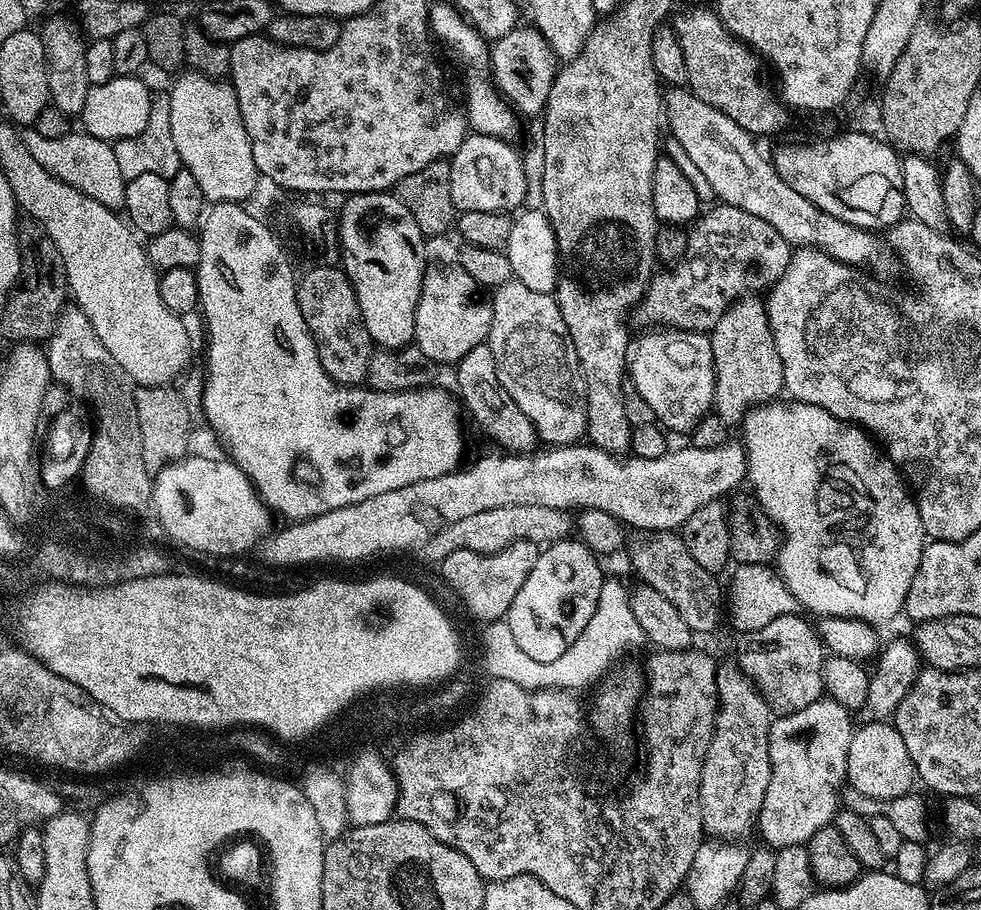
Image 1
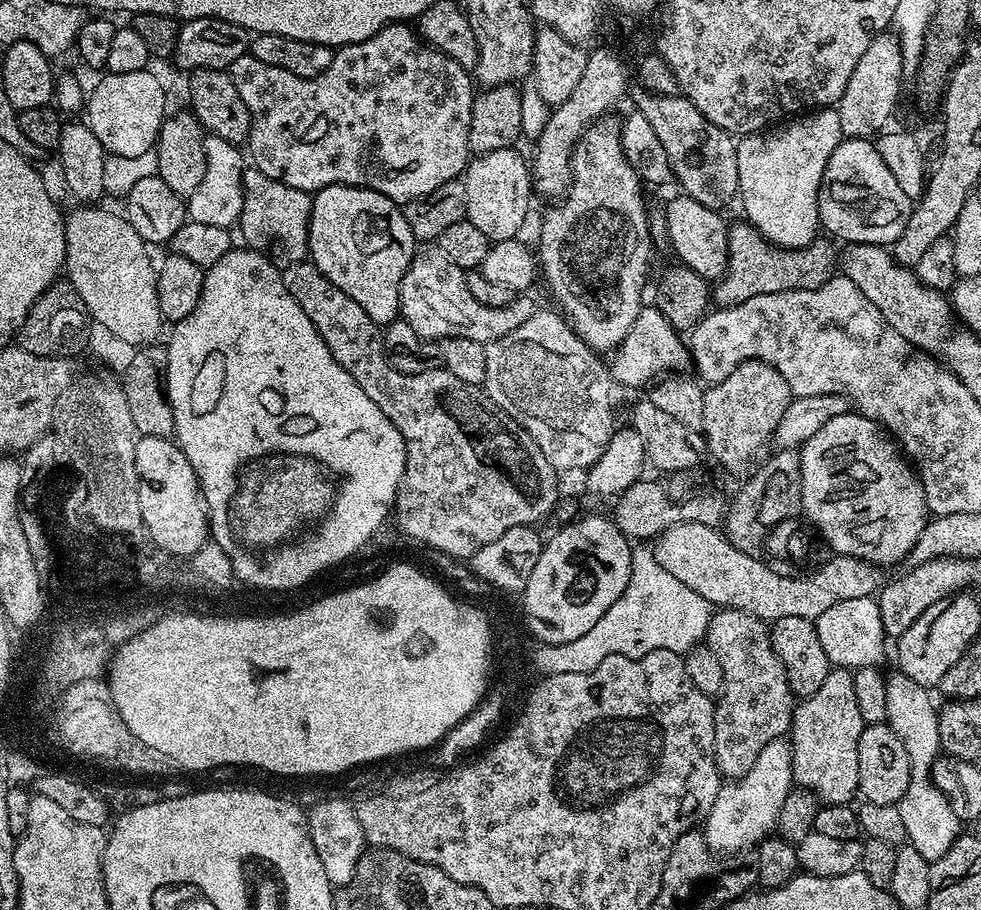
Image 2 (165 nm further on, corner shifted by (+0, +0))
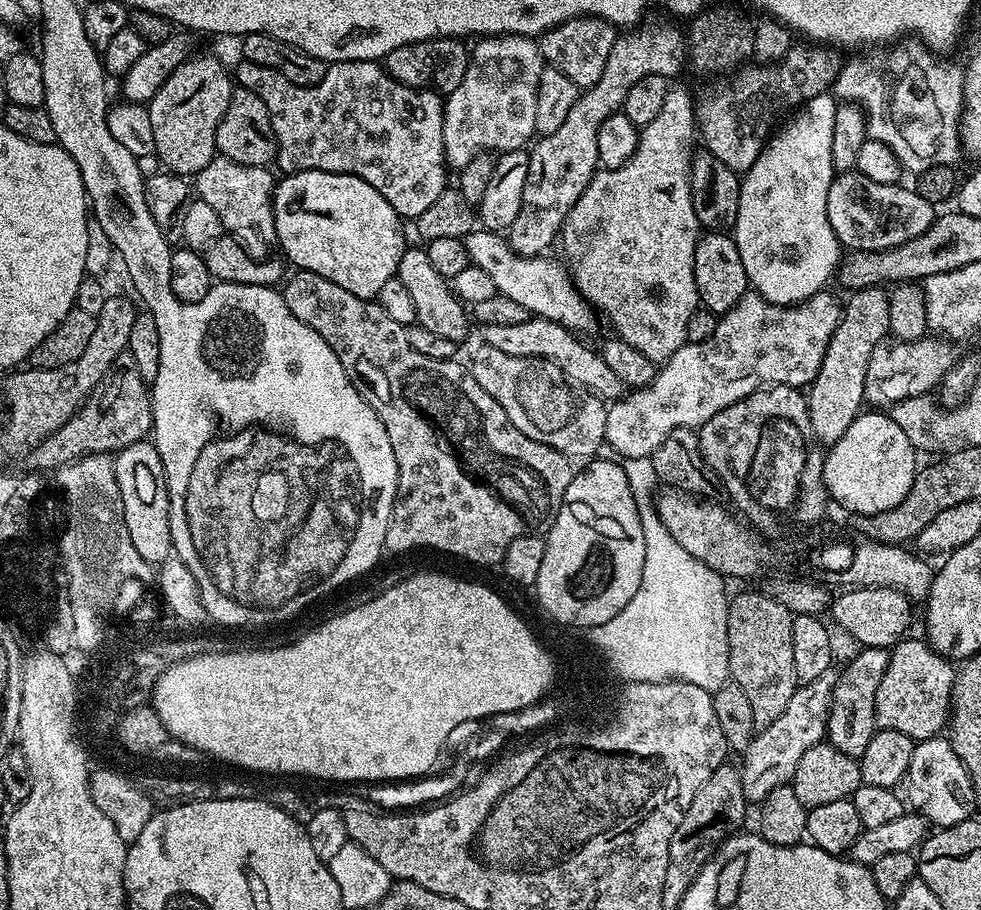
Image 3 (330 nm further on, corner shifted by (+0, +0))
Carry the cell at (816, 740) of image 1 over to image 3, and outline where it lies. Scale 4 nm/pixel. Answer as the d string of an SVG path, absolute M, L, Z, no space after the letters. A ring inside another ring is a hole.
M861 647L860 653L848 664L845 672L839 673L836 689L832 692L832 708L828 712L827 743L854 757L860 757L862 750L876 733L874 697L878 695L878 682L888 665L889 649Z

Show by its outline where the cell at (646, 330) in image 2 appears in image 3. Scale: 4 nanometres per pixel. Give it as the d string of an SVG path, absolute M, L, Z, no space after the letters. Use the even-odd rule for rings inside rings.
M477 227L463 239L471 267L486 270L494 281L497 293L526 306L528 313L541 316L550 322L558 322L564 328L577 334L592 332L596 328L598 313L576 288L568 269L559 259L551 260L551 255L523 256L508 245L507 239L499 232Z

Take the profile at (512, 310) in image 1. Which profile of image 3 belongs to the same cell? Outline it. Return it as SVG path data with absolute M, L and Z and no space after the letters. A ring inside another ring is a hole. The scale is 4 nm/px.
M481 343L479 347L472 352L472 376L478 386L482 386L482 390L486 390L486 394L490 394L490 398L494 398L494 402L498 402L502 410L506 410L506 418L510 418L510 422L514 422L514 426L518 426L518 430L522 430L526 438L542 442L569 458L592 458L599 453L596 451L599 450L600 444L602 448L605 443L608 413L605 401L593 392L586 392L573 384L558 366L554 366L554 362L542 358L518 358L514 354L502 354L502 350L494 350L494 346L486 343Z

